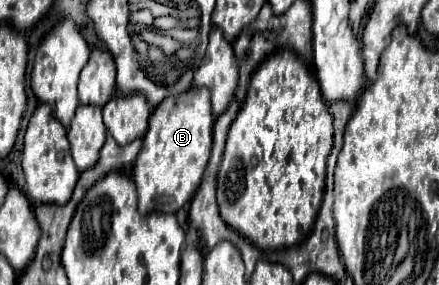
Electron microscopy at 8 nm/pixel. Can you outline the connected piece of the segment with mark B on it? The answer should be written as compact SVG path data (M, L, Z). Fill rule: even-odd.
M205 87L167 97L151 113L143 147L133 165L133 181L137 185L141 213L177 213L195 195L211 155L213 121L209 89Z

